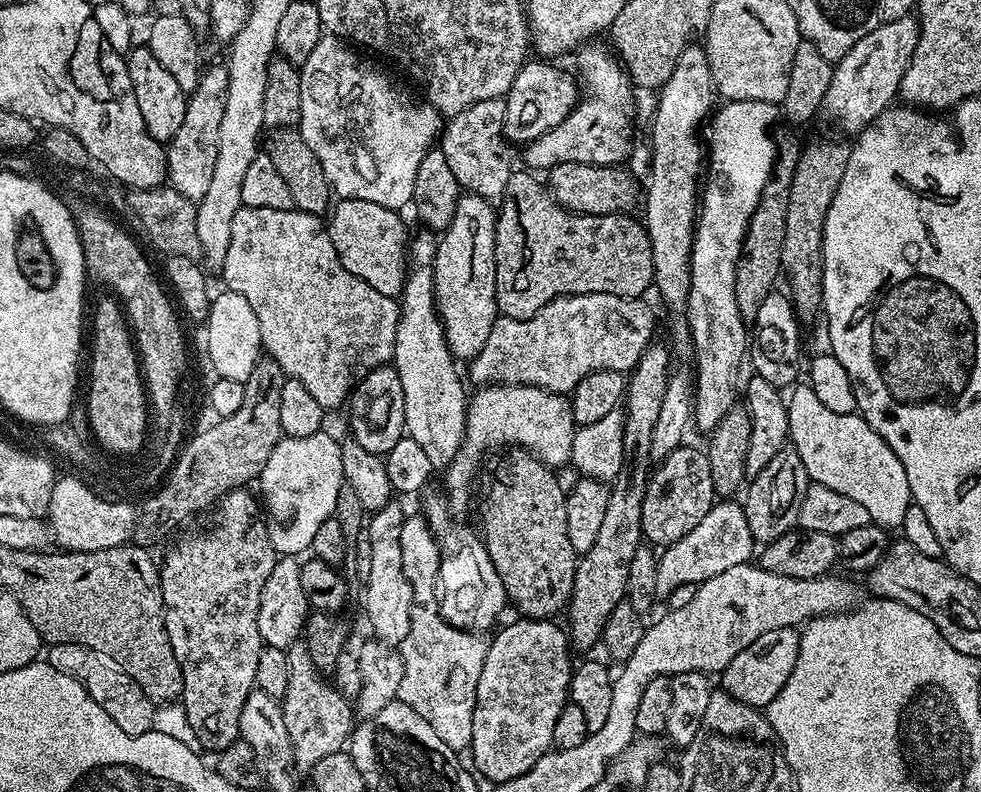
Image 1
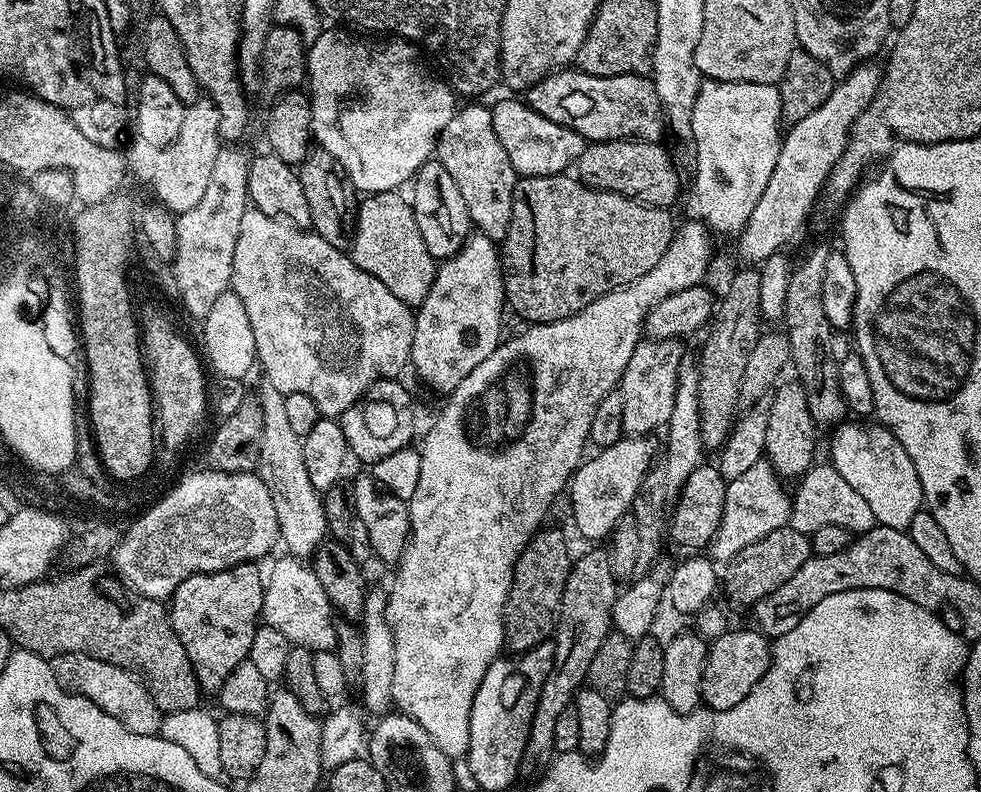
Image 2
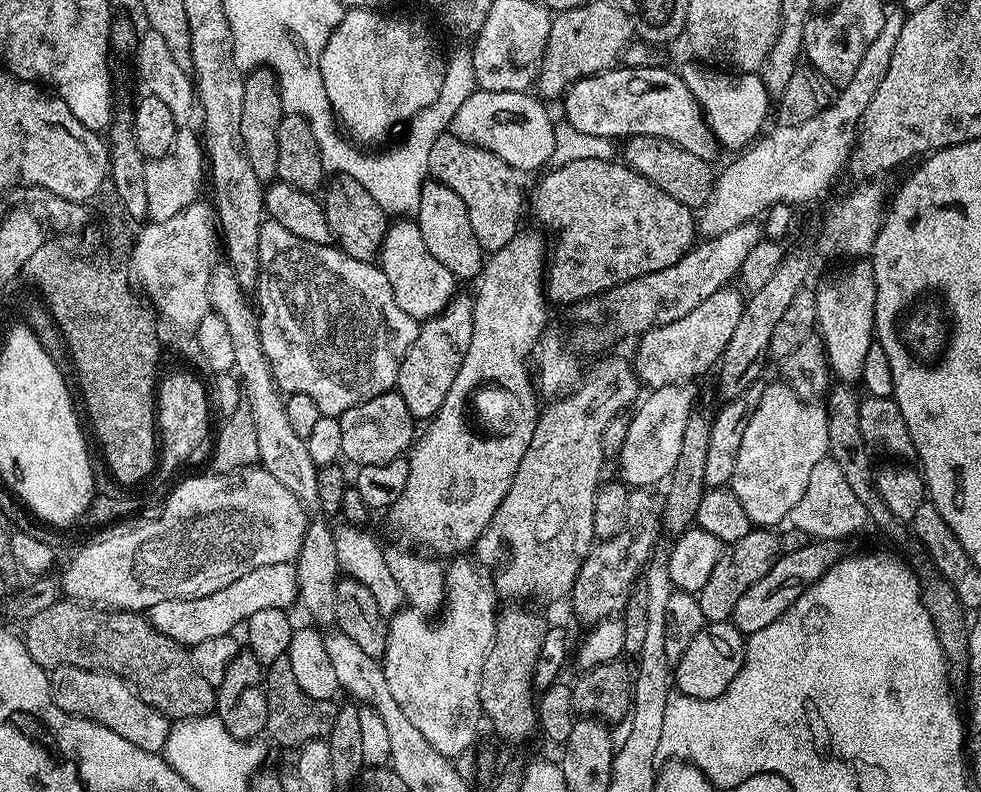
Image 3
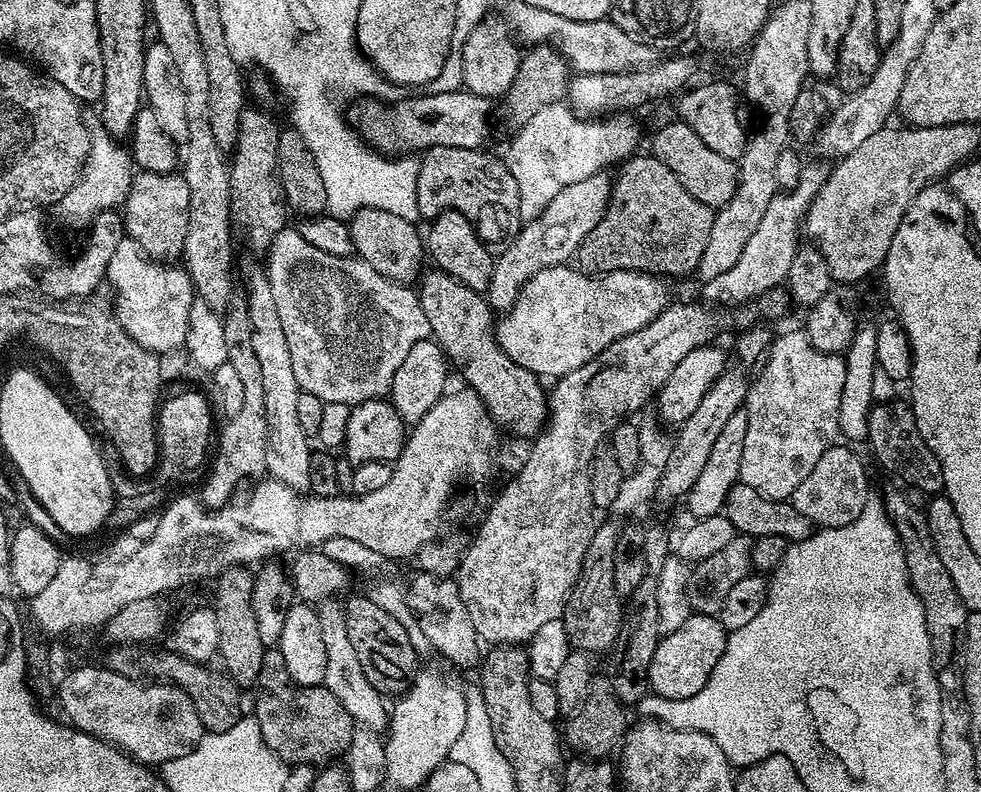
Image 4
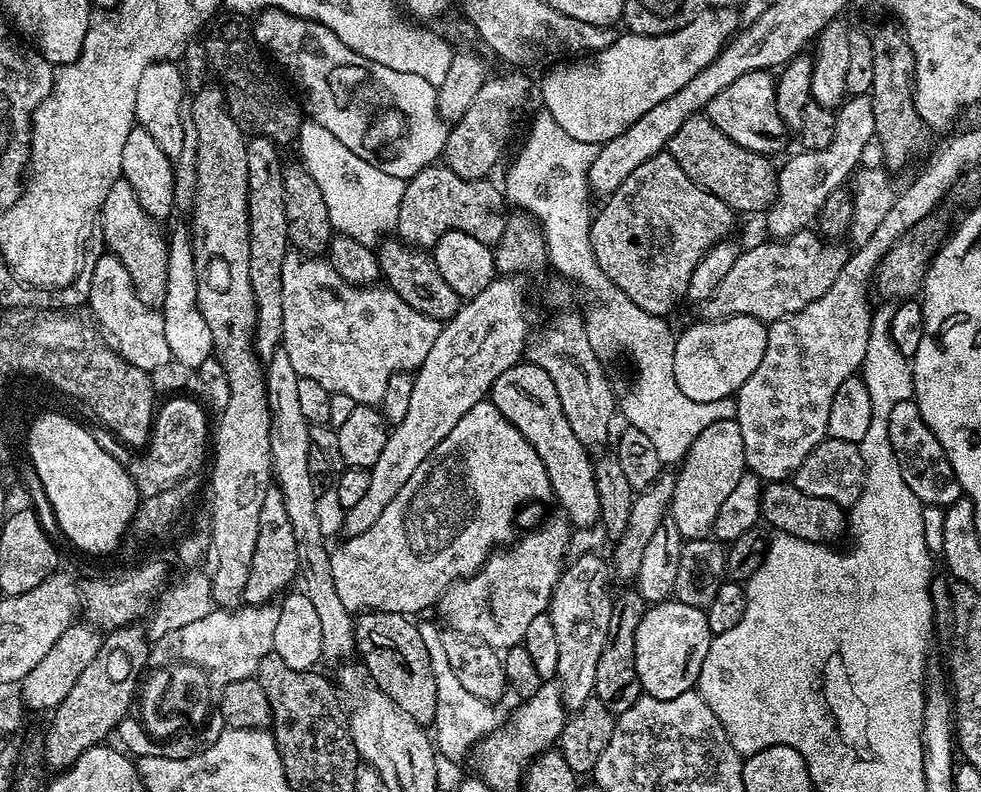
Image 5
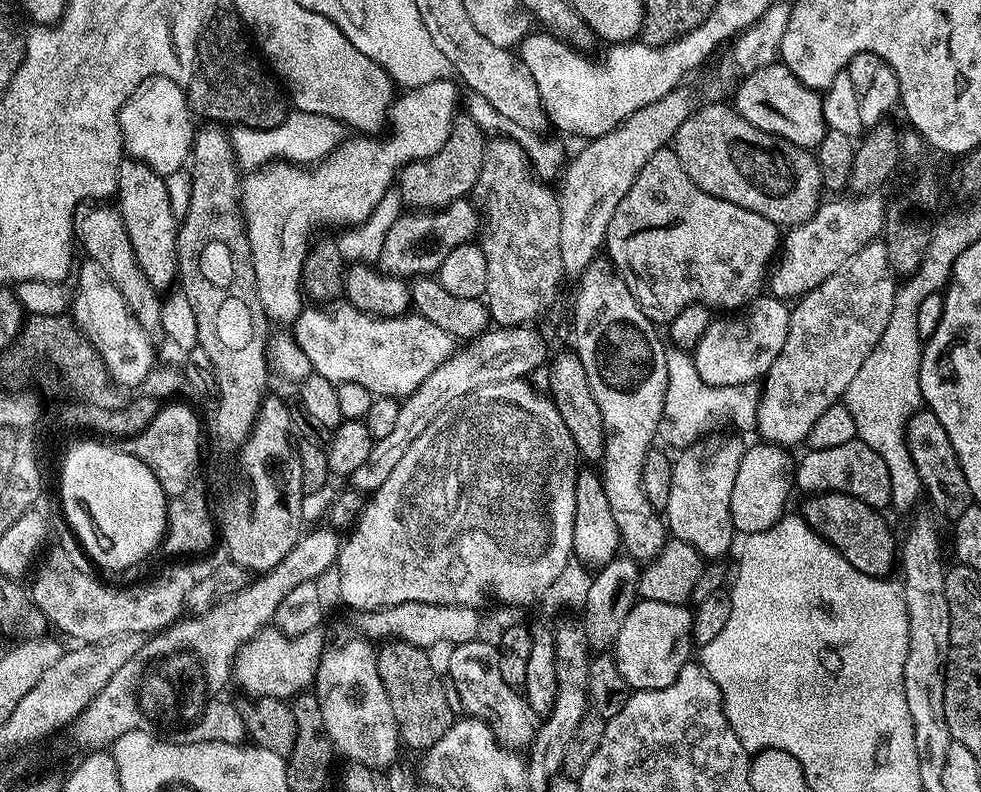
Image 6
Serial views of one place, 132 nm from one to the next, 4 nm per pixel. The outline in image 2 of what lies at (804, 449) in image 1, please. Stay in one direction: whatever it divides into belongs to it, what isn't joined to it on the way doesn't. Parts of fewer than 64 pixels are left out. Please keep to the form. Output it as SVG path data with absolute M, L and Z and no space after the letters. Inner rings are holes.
M845 422L835 429L832 436L833 468L866 498L870 510L874 510L877 525L882 528L908 529L914 522L914 514L925 507L922 482L918 482L918 470L910 462L910 454L902 450L902 442L879 422Z

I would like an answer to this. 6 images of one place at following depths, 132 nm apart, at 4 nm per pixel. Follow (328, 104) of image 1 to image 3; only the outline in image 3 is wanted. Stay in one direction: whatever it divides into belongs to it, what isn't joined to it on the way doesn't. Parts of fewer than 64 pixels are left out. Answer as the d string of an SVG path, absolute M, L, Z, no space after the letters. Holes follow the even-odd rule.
M366 8L345 11L342 22L338 22L334 34L330 34L326 42L326 50L322 50L320 69L322 86L326 86L326 98L330 98L339 127L360 146L386 139L395 124L403 125L411 120L442 94L440 56L436 56L436 48L428 44L428 36L424 36L416 24L380 20L380 16L370 14Z

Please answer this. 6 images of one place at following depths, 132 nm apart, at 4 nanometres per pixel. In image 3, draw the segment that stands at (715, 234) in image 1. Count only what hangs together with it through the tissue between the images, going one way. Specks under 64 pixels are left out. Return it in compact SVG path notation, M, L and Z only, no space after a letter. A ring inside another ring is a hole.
M704 62L691 63L679 65L680 77L682 82L686 82L686 90L690 90L690 94L694 94L694 98L700 103L721 149L747 149L761 135L760 127L763 126L764 119L770 116L770 93L764 85L764 79L756 72L721 70Z

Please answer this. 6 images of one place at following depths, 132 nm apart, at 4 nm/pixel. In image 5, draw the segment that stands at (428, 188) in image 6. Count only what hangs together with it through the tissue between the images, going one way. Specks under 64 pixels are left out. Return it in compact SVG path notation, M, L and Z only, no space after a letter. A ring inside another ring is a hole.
M508 70L505 76L485 80L466 114L449 127L442 160L458 178L483 180L493 175L491 172L512 136L512 115L528 100L528 80L524 76L527 75L523 71Z

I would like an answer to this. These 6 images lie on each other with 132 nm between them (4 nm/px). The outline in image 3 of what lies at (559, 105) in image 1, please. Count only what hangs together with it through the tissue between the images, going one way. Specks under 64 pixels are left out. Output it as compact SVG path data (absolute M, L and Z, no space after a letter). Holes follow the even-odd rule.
M617 66L605 71L582 78L574 82L563 94L564 103L563 119L575 130L584 134L605 136L609 138L627 138L630 136L653 136L669 140L678 145L682 150L694 154L694 158L702 158L709 162L715 161L715 156L722 152L720 143L716 141L716 135L710 130L708 120L700 103L686 90L686 82L682 82L679 71L668 68L629 68Z

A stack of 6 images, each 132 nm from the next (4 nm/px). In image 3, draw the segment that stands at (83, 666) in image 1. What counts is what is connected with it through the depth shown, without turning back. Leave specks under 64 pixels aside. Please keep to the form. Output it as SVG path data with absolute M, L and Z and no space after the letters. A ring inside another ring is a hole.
M62 664L59 668L51 669L50 679L52 700L66 710L66 714L98 722L106 726L106 730L114 730L114 734L126 738L126 742L134 742L134 746L139 746L141 750L159 753L163 749L170 727L169 717L161 716L160 711L145 702L121 676Z

